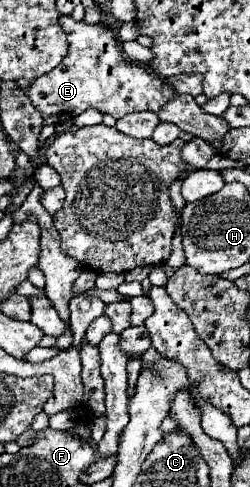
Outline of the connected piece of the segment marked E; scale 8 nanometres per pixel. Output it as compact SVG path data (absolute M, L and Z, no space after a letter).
M61 17L59 23L67 33L69 55L51 73L33 79L27 89L27 97L43 115L45 125L71 121L87 109L109 113L115 119L133 111L157 113L169 99L175 97L175 91L165 85L159 75L145 67L127 63L127 57L123 59L115 31L103 23L89 25L85 21L75 21L73 17Z

